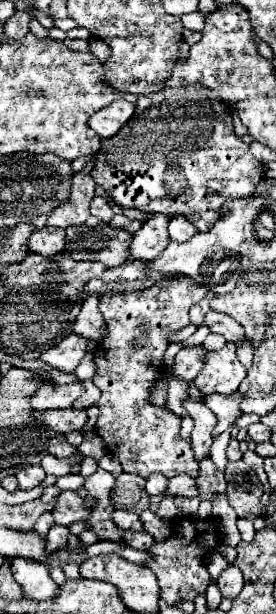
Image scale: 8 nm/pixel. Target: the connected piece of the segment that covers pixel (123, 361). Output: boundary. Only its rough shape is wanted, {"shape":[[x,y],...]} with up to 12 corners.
{"shape":[[206,286],[100,296],[96,434],[124,472],[198,476],[152,404],[170,336]]}

